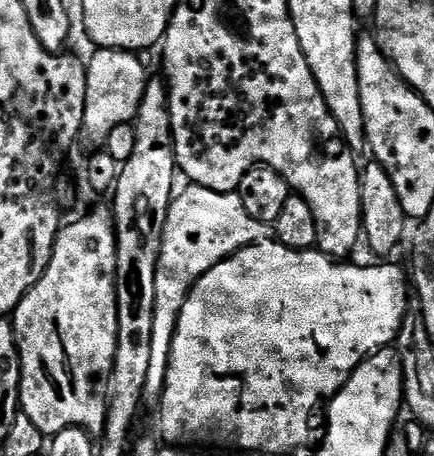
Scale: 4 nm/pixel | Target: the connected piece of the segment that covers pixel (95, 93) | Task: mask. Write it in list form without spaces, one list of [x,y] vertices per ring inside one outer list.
[[[103,48],[94,53],[94,56],[87,60],[85,69],[87,102],[83,110],[83,126],[79,137],[80,143],[89,150],[97,150],[105,146],[115,126],[132,124],[136,121],[147,83],[147,75],[145,76],[145,68],[141,65],[140,55],[122,52],[116,48]]]

